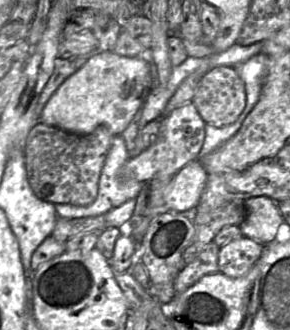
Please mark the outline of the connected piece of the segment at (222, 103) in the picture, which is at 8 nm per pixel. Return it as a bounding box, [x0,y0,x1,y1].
[192,66,246,127]

